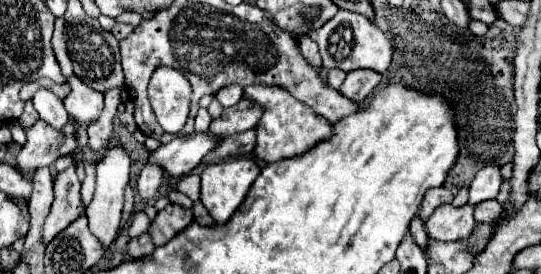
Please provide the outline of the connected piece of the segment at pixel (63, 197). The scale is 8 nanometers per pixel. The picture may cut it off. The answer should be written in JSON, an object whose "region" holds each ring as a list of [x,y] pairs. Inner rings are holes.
{"region":[[[74,159],[74,165],[58,173],[54,179],[54,203],[44,225],[44,241],[52,241],[70,221],[74,221],[82,213],[76,165],[78,159]]]}

